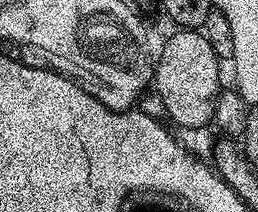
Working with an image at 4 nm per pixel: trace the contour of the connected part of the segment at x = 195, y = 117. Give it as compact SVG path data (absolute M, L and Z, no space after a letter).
M178 28L173 32L175 34L163 44L162 51L159 54L157 51L152 90L158 93L167 116L176 125L182 126L183 131L196 131L214 122L218 96L224 86L218 71L220 60L216 52L212 52L212 44L208 44L199 31Z

